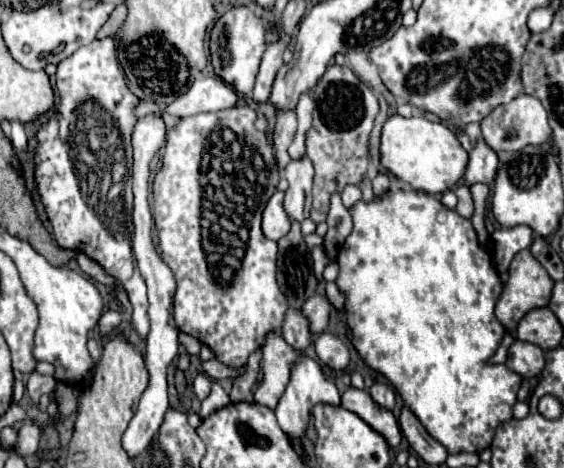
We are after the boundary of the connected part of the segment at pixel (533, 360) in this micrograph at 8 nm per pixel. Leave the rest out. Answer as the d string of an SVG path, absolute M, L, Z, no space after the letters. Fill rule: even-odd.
M514 341L508 349L508 359L506 359L506 367L516 371L518 375L532 379L536 377L542 369L544 369L544 351L532 343L526 341Z

